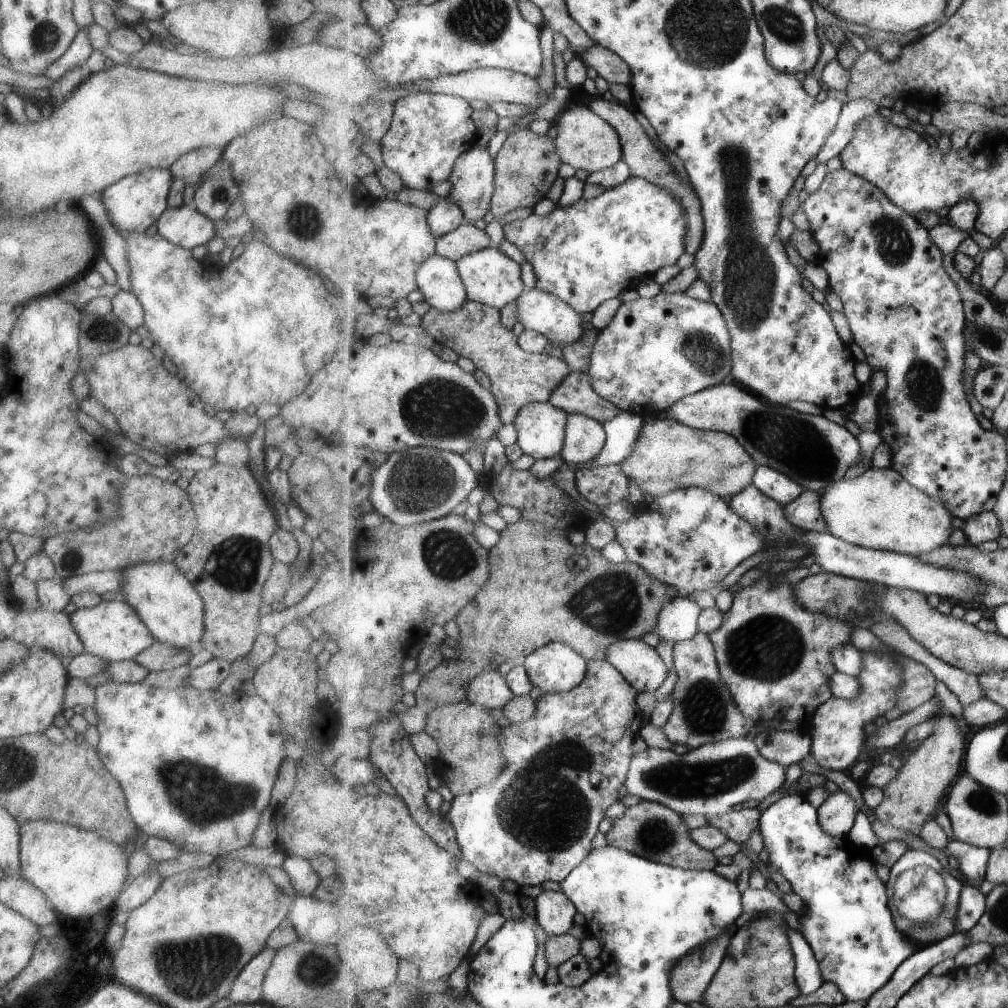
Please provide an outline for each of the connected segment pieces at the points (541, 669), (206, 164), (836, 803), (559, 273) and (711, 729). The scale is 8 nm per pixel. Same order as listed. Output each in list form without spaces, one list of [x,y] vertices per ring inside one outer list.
[[[549,643],[521,660],[527,667],[535,688],[543,693],[558,693],[574,689],[588,673],[589,659],[565,643]]]
[[[199,147],[179,155],[179,158],[175,159],[168,169],[173,177],[189,184],[191,180],[195,181],[202,178],[213,164],[221,158],[222,149],[219,147]]]
[[[838,791],[818,808],[818,819],[829,836],[847,838],[855,824],[857,812],[860,812],[857,802],[849,794]]]
[[[632,176],[627,182],[615,187],[614,189],[606,189],[600,195],[593,197],[592,199],[585,199],[581,197],[577,202],[570,204],[569,206],[555,206],[554,209],[545,216],[537,216],[537,214],[531,213],[525,218],[516,219],[504,225],[504,231],[506,239],[510,240],[523,251],[525,255],[525,261],[527,261],[534,269],[536,285],[535,288],[547,294],[554,294],[564,300],[567,304],[578,310],[584,317],[589,317],[593,310],[597,310],[605,300],[609,298],[615,298],[619,296],[625,289],[635,289],[636,286],[641,285],[663,266],[673,266],[681,256],[683,252],[686,252],[686,234],[688,229],[688,220],[686,210],[682,205],[681,199],[674,197],[668,190],[662,189],[653,183],[650,183],[647,179],[641,177]]]
[[[699,631],[689,642],[675,642],[673,661],[678,674],[675,690],[670,694],[674,709],[662,729],[674,744],[696,749],[707,743],[748,736],[759,720],[746,717],[735,706],[731,691],[723,680],[710,635]]]

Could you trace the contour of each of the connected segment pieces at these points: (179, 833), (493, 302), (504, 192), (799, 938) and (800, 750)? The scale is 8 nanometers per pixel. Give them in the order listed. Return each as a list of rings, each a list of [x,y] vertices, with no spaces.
[[[111,680],[95,687],[93,692],[93,708],[98,716],[96,729],[99,733],[99,740],[95,747],[97,754],[103,766],[113,775],[119,786],[123,788],[127,810],[129,810],[132,821],[141,832],[145,832],[148,836],[162,838],[185,853],[207,852],[207,854],[214,857],[217,854],[222,856],[232,850],[252,844],[252,834],[258,825],[262,810],[269,804],[269,792],[275,784],[279,766],[281,766],[283,759],[290,755],[289,750],[285,750],[283,746],[283,742],[287,742],[288,738],[283,734],[282,722],[277,713],[271,708],[271,705],[261,695],[257,693],[247,695],[241,690],[226,695],[219,693],[217,689],[197,690],[193,687],[164,689],[147,686],[143,682],[133,684]]]
[[[499,246],[487,247],[464,256],[458,261],[458,269],[466,286],[469,301],[502,309],[525,292],[525,286],[521,280],[520,264],[503,252]]]
[[[528,129],[515,130],[509,134],[495,161],[496,191],[490,210],[495,219],[519,208],[533,210],[537,202],[546,198],[549,188],[553,186],[557,176],[560,176],[560,166],[563,164],[553,133],[541,136]]]
[[[788,928],[788,935],[796,958],[796,981],[802,994],[813,994],[826,982],[821,965],[802,932]]]
[[[769,727],[753,738],[759,747],[759,752],[765,758],[786,767],[801,762],[809,752],[814,752],[813,739],[811,731],[803,731],[799,728],[781,731]]]

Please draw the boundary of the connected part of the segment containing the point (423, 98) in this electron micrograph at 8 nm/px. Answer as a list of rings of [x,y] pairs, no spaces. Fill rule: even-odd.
[[[416,92],[398,100],[394,121],[382,138],[379,161],[402,176],[407,188],[431,191],[433,184],[449,180],[457,159],[479,138],[475,108],[466,98],[445,93]]]

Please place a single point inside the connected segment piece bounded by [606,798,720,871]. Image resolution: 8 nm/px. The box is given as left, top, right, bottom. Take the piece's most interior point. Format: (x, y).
(649, 829)

